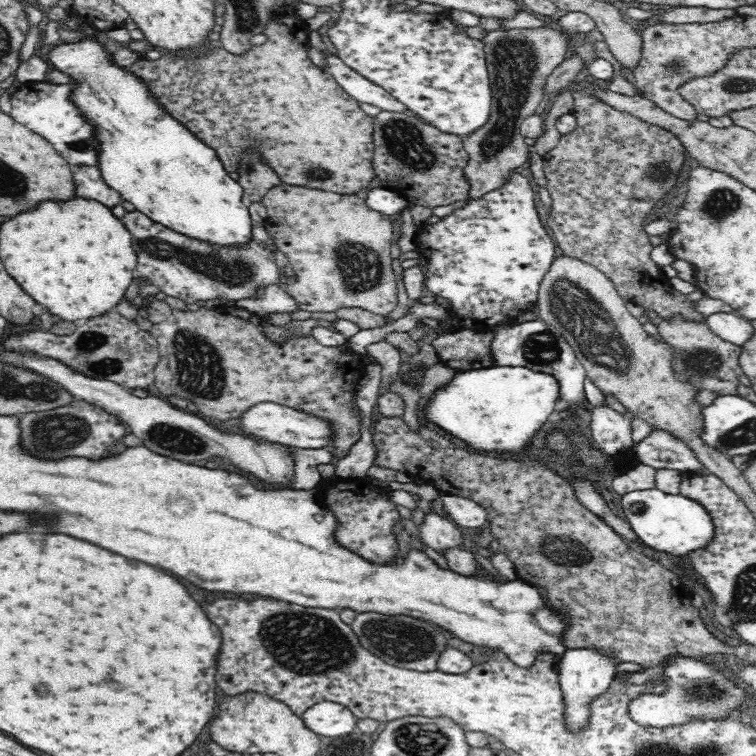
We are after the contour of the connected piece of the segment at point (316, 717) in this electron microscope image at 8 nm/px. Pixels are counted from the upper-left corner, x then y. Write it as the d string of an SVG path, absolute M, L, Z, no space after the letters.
M322 702L314 708L308 708L302 716L302 722L310 732L318 734L324 742L330 742L340 736L356 732L358 720L344 706Z

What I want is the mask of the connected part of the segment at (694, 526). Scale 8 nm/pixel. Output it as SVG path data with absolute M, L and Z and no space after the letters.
M652 488L636 490L622 496L622 508L636 538L658 554L692 558L692 554L702 554L716 542L716 524L708 506L696 498L690 498L688 494L664 494Z

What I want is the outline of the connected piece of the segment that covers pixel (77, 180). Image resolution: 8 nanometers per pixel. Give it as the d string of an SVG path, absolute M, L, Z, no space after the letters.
M80 164L80 166L74 166L74 184L76 184L76 190L74 194L76 196L82 196L82 198L94 198L106 206L114 206L120 198L120 194L116 194L116 190L112 190L110 186L106 186L106 182L102 180L100 172L96 166L86 166L86 164Z

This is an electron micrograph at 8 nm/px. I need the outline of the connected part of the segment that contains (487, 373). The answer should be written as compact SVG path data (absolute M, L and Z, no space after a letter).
M496 364L470 372L456 372L450 386L432 394L432 402L426 410L442 430L450 430L452 436L460 436L474 448L520 452L532 434L544 426L548 416L556 414L560 406L562 384L554 374L528 366Z

